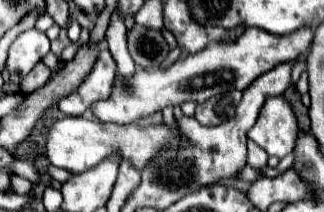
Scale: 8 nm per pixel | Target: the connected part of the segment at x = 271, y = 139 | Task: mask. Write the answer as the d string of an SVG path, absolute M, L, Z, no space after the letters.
M285 95L269 97L257 117L257 123L247 133L251 141L255 141L261 149L279 159L293 151L297 135L297 113L293 109L293 103Z

